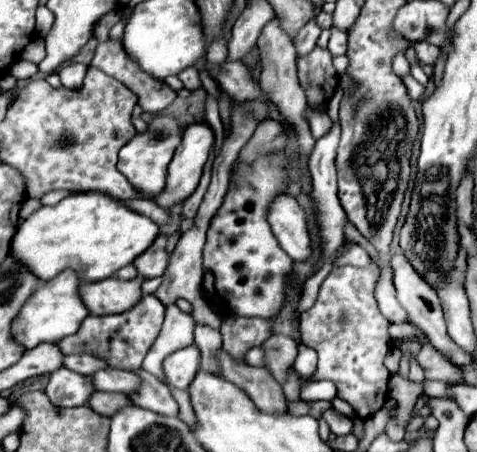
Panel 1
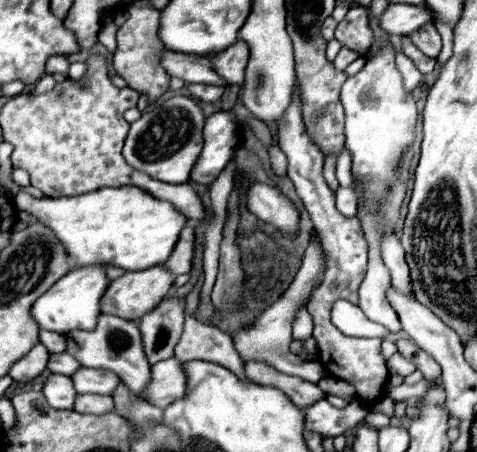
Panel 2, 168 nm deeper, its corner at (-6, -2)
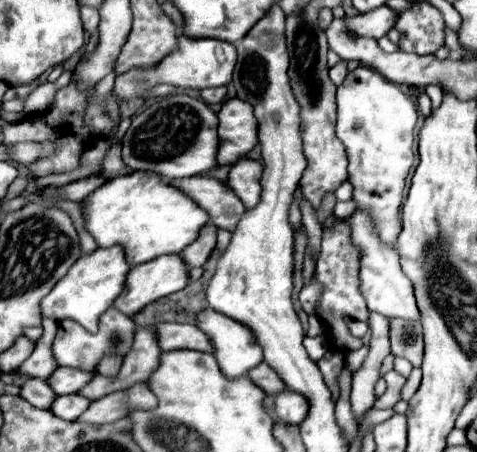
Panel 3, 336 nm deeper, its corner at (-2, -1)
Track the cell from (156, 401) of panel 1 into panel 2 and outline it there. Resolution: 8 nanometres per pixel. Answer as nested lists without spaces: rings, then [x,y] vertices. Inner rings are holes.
[[[100,315],[100,321],[92,331],[72,331],[66,335],[66,339],[68,339],[68,353],[76,357],[82,367],[116,371],[116,375],[120,375],[122,383],[134,395],[138,397],[144,395],[150,383],[150,369],[148,369],[148,357],[142,347],[142,337],[134,321],[124,321],[114,315]]]

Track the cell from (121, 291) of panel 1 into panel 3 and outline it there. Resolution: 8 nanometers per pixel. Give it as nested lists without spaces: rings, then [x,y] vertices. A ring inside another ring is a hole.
[[[168,254],[168,256],[154,258],[152,262],[132,266],[132,270],[128,272],[124,294],[120,294],[120,298],[116,298],[114,308],[118,308],[126,316],[134,316],[146,304],[150,304],[150,302],[154,302],[154,300],[158,300],[162,296],[168,296],[172,292],[182,290],[188,284],[188,266],[184,266],[186,262],[180,260],[180,258],[182,256],[178,256],[178,254]]]

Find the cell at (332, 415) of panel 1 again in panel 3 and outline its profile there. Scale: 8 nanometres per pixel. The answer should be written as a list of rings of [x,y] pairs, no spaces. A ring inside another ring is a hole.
[[[284,390],[276,396],[276,414],[280,420],[296,426],[304,420],[306,412],[308,412],[308,402],[304,402],[300,394],[292,390]]]

